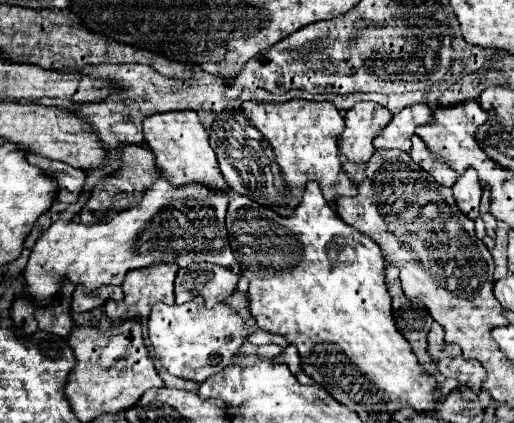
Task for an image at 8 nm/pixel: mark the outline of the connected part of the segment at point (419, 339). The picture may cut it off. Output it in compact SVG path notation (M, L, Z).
M400 280L390 282L390 294L392 294L392 308L394 308L394 320L398 330L410 340L410 346L414 348L414 354L418 356L418 362L424 366L428 374L438 374L436 364L430 360L426 352L426 336L432 326L430 312L416 300L408 300L400 288Z

